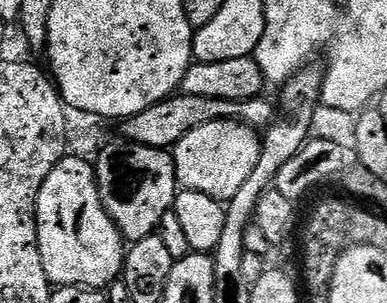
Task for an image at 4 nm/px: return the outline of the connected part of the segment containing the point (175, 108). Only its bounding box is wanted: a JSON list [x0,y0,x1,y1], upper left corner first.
[123,92,278,150]

